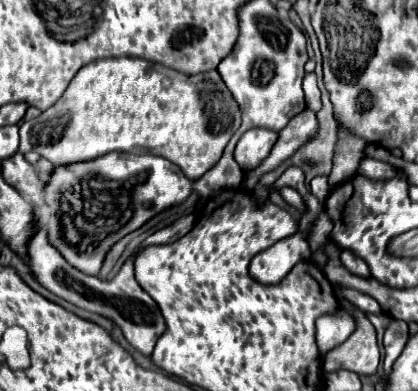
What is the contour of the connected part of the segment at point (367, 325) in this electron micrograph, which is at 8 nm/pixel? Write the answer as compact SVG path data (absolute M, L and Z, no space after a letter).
M342 302L344 308L348 308L356 320L358 330L348 342L342 342L334 350L322 356L322 370L330 372L336 368L348 368L356 374L376 374L380 366L380 348L376 342L376 330L364 312L354 308L350 302Z

